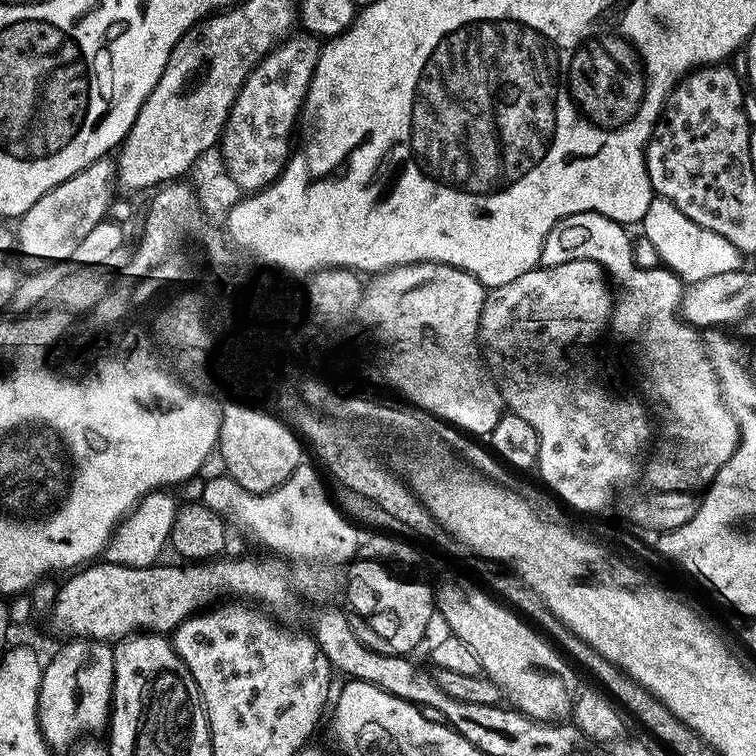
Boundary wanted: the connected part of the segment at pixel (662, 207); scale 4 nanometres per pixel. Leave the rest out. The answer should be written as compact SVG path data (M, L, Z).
M653 199L646 214L642 231L648 235L654 251L660 255L659 263L675 276L686 281L689 286L708 284L711 280L720 280L723 276L737 275L741 271L734 262L732 252L736 248L718 234L690 222L682 210L675 208L669 200Z

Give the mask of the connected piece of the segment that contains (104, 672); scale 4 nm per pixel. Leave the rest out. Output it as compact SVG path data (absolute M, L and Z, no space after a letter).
M76 640L68 642L53 658L52 665L47 665L40 691L40 729L53 753L75 749L85 738L95 737L95 732L109 727L116 695L115 657L111 647Z

